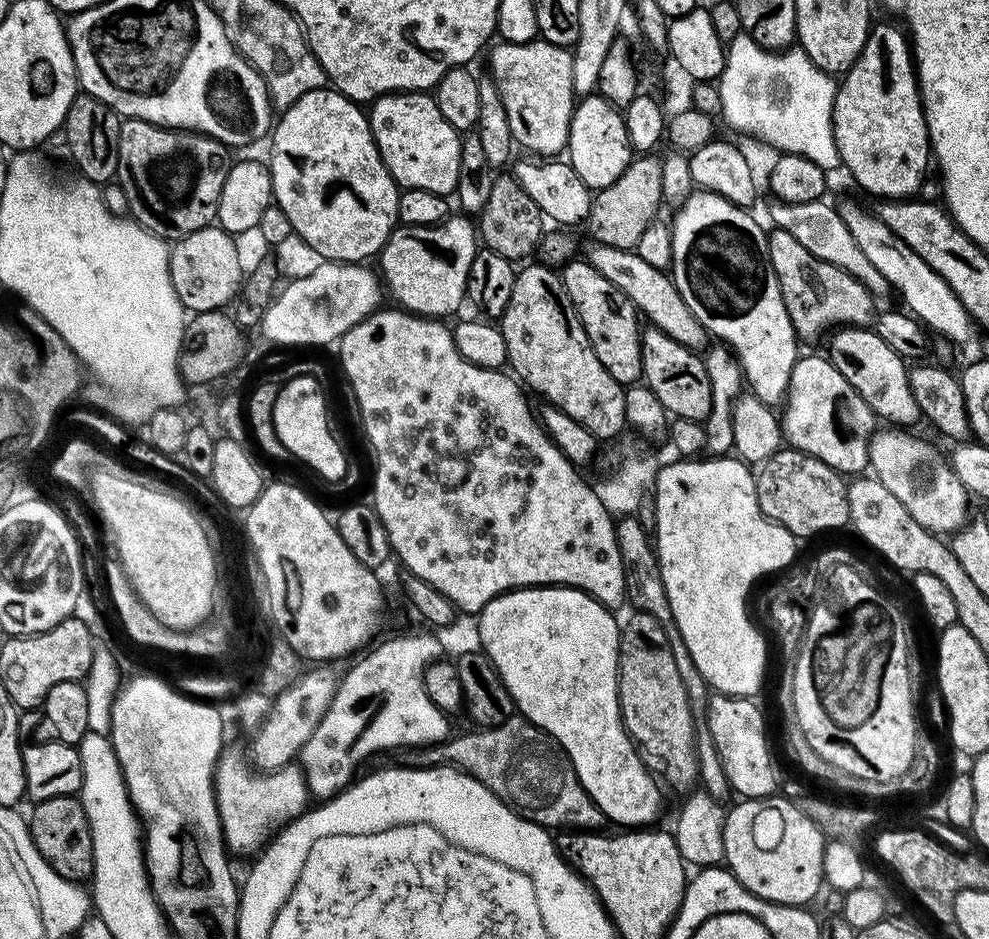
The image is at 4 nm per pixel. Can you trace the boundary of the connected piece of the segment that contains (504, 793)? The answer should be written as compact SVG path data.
M514 714L506 722L493 728L477 727L476 732L464 732L461 736L449 735L440 744L430 744L408 750L403 753L405 765L413 768L458 768L468 776L473 776L482 786L486 786L494 795L507 804L513 812L535 824L541 824L549 830L600 830L606 821L602 810L586 794L582 782L578 782L578 774L568 761L568 756L555 740L544 735L538 726L530 723L526 717Z

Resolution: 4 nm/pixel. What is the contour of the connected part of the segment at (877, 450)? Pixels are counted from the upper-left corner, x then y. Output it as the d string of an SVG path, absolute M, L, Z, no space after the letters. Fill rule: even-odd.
M883 430L877 431L872 439L870 440L869 444L869 467L873 472L873 475L882 483L884 484L885 488L889 490L889 492L893 493L897 496L900 503L904 505L904 508L910 512L910 516L918 522L918 524L922 525L925 529L929 530L931 533L935 533L937 535L944 535L944 532L948 532L947 534L955 533L959 531L960 528L967 523L968 517L968 500L970 500L970 494L966 490L965 486L959 480L957 474L951 468L950 462L947 460L947 457L944 454L940 454L932 445L928 444L926 441L916 438L914 436L910 436L908 432L902 432L906 434L896 434L894 432L883 432Z

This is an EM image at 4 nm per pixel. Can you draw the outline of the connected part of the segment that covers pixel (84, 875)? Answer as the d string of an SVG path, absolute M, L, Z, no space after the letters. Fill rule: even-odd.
M76 796L46 798L33 803L32 816L27 817L28 830L38 853L62 878L84 882L91 877L94 866L94 846L86 810Z

